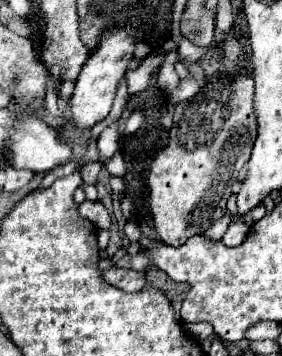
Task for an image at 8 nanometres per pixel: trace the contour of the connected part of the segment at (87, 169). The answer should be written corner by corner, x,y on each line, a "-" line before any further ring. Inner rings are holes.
84,162
84,164
78,164
76,170
82,174
84,184
96,184
96,176
98,176
100,168
102,168
100,162

